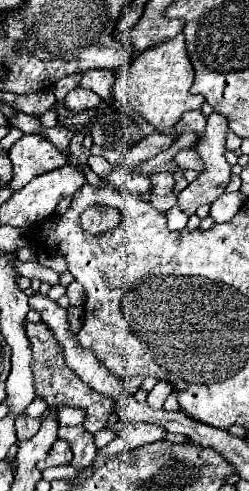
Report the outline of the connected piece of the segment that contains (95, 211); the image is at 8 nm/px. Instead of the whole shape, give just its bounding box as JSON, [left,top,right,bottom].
[82,205,120,235]

